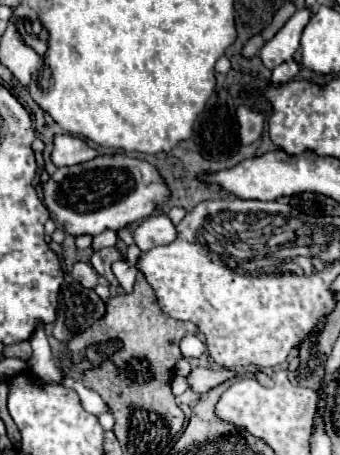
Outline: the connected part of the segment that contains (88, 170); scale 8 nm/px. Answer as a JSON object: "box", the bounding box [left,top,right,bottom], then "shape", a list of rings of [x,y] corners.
{"box":[42,154,168,236],"shape":[[[126,154],[96,156],[84,164],[58,168],[42,190],[46,208],[72,236],[96,236],[104,230],[118,232],[120,228],[150,216],[168,198],[168,186],[162,182],[158,170],[148,162]]]}

